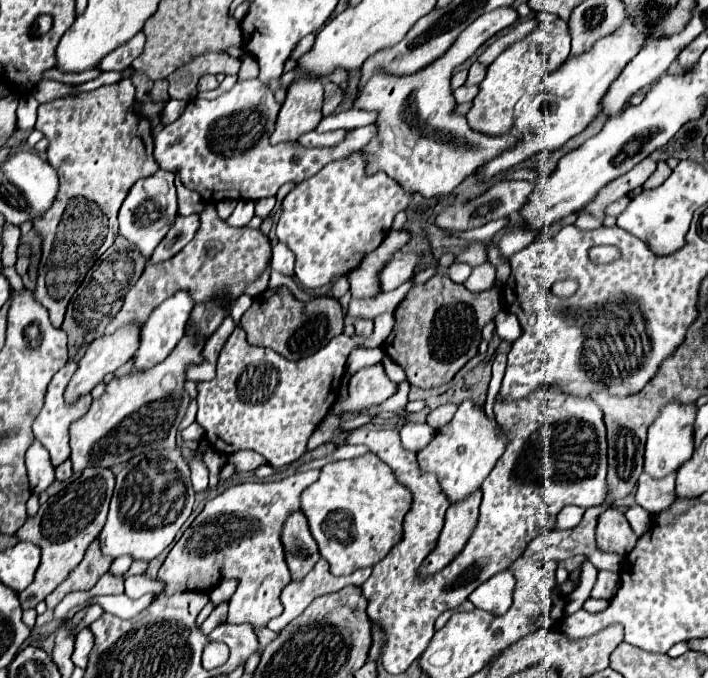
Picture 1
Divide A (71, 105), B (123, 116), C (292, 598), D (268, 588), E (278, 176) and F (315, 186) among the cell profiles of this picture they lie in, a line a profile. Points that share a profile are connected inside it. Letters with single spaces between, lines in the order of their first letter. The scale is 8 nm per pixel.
A B
C
D
E
F

